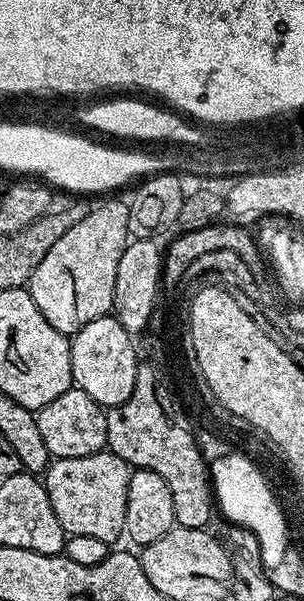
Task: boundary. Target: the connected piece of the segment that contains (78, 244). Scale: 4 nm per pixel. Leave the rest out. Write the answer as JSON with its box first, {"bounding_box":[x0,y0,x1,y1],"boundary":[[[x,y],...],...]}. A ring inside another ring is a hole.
{"bounding_box":[29,201,129,338],"boundary":[[[124,201],[96,203],[91,213],[73,226],[45,254],[37,270],[33,270],[29,291],[37,310],[45,314],[49,326],[70,338],[97,318],[108,315],[115,307],[117,262],[129,243],[129,210]]]}

